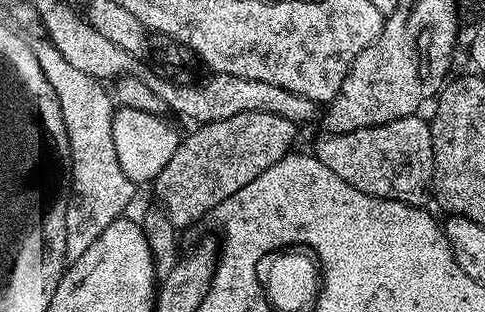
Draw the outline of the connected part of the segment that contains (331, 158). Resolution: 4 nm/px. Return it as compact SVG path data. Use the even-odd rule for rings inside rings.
M422 116L402 117L393 123L385 123L377 127L361 127L361 131L348 133L327 133L316 143L313 156L329 171L333 171L345 183L357 187L357 191L365 191L374 197L384 197L390 201L400 201L406 205L426 206L433 193L435 164L433 163L433 139L431 127Z

